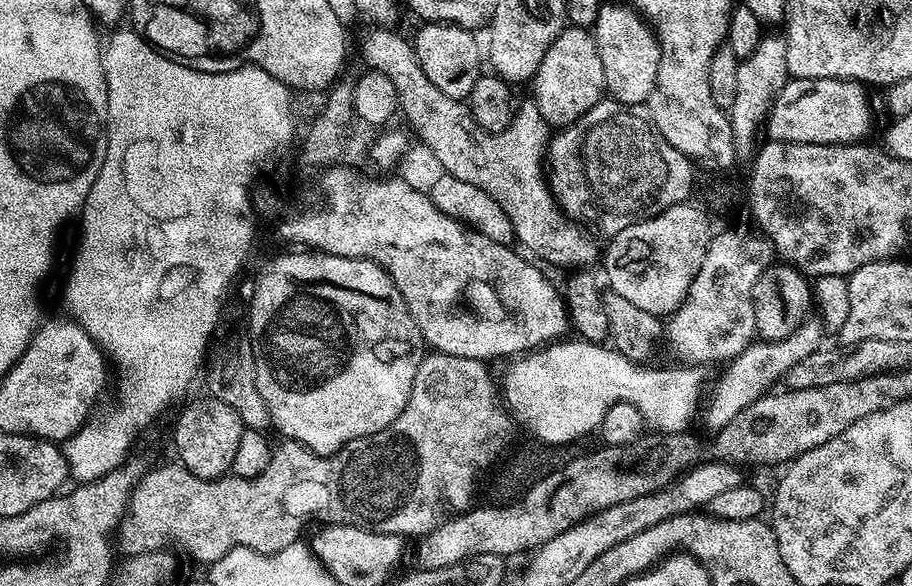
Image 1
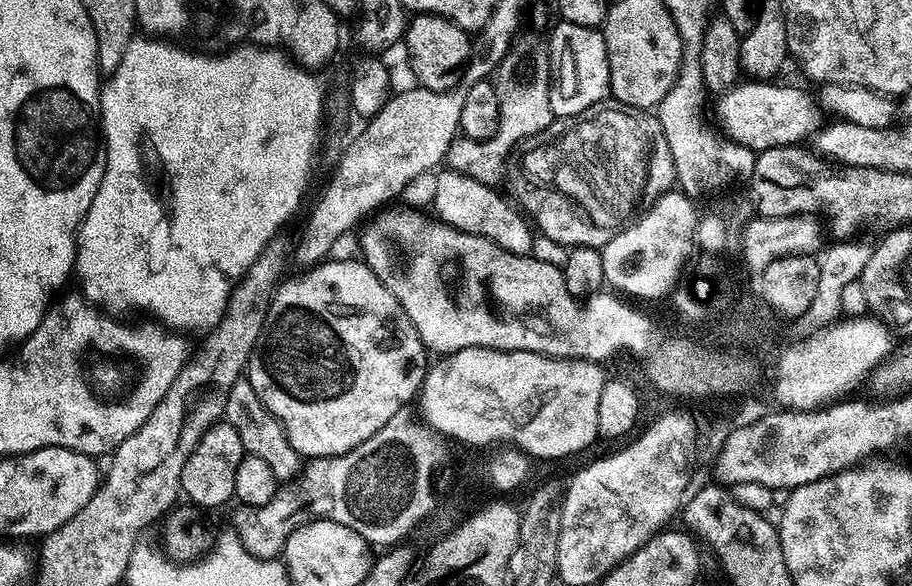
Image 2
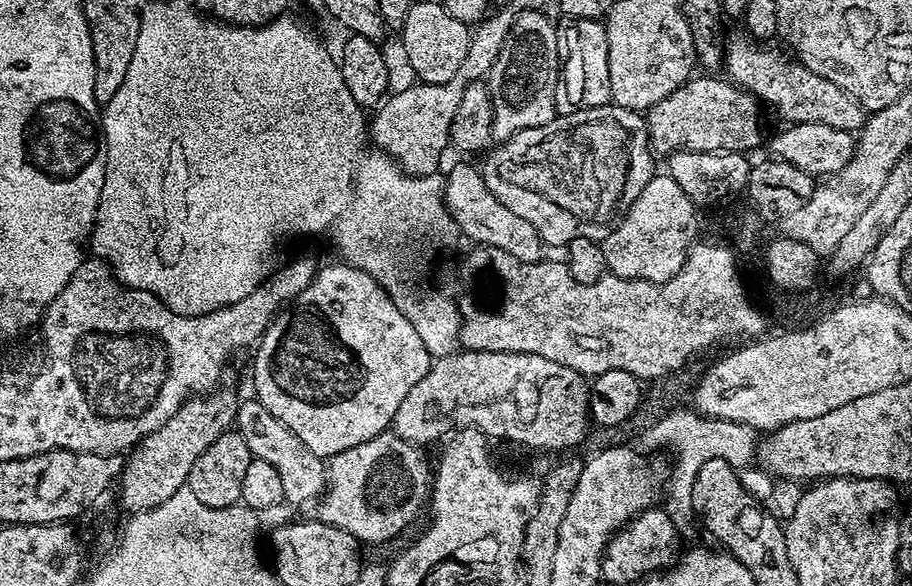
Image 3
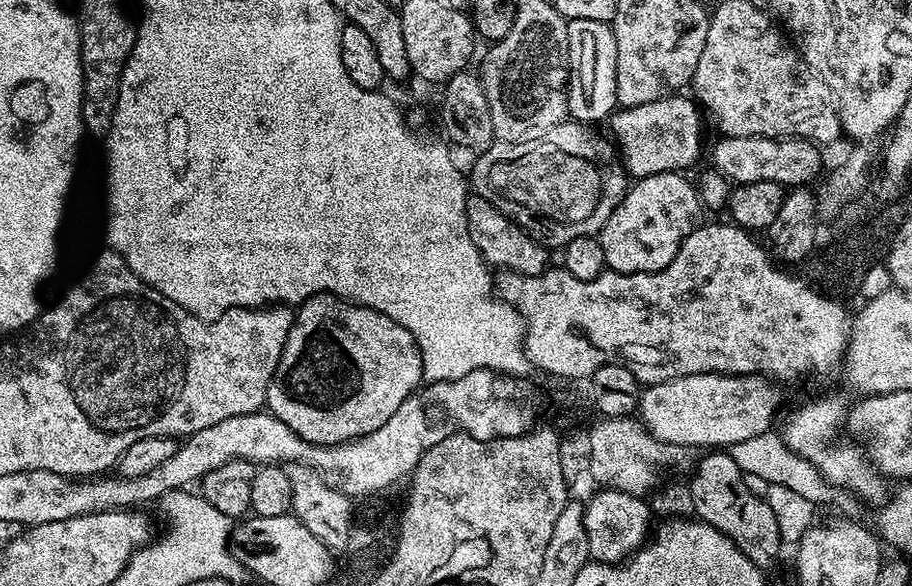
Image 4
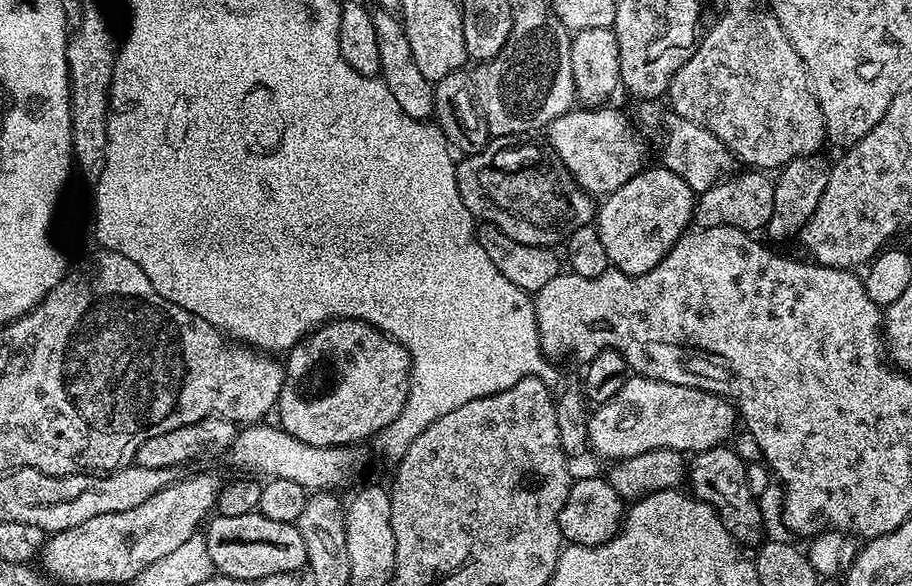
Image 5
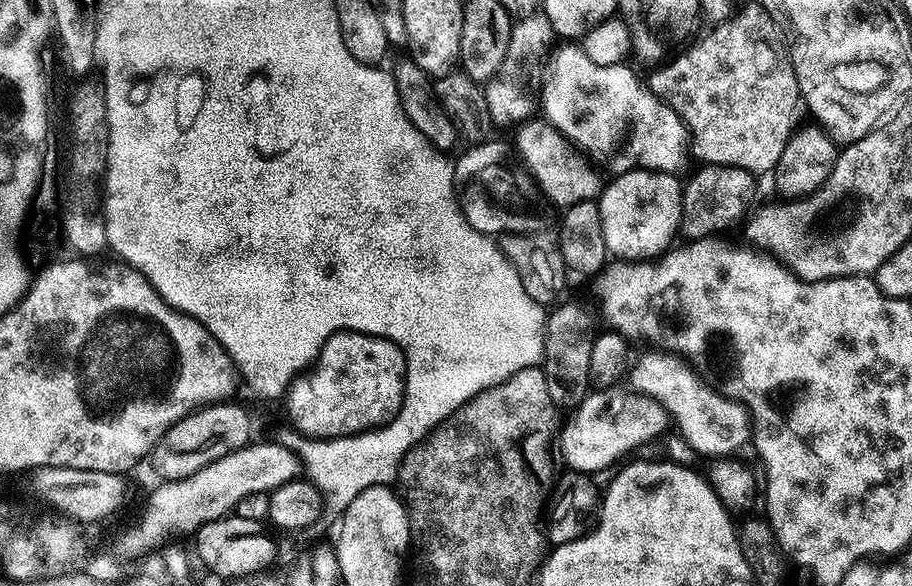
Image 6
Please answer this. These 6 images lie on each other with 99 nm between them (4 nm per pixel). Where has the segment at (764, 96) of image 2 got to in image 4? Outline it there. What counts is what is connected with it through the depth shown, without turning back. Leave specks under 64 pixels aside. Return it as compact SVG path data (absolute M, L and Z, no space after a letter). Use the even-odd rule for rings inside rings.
M669 94L661 100L620 108L612 113L612 136L616 139L619 159L629 177L688 170L684 168L690 167L699 158L700 143L704 140L704 128L700 125L702 112L695 99L680 95L684 94Z

